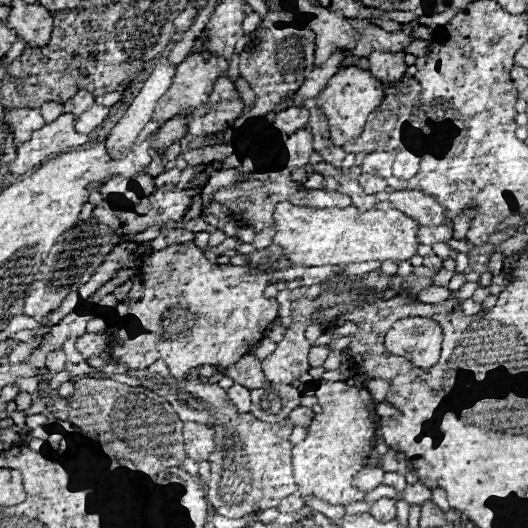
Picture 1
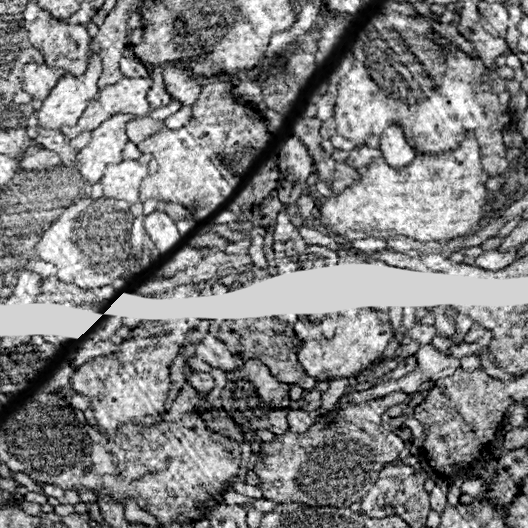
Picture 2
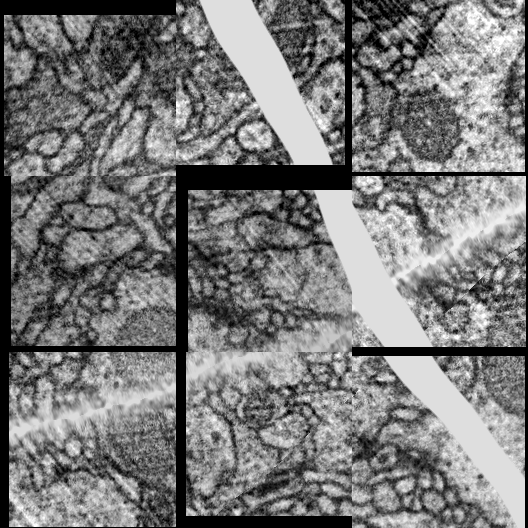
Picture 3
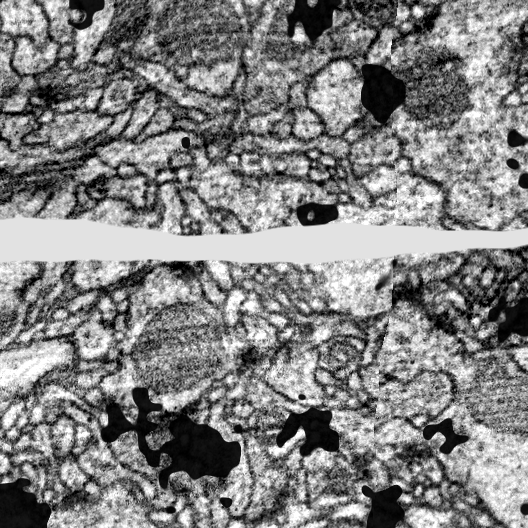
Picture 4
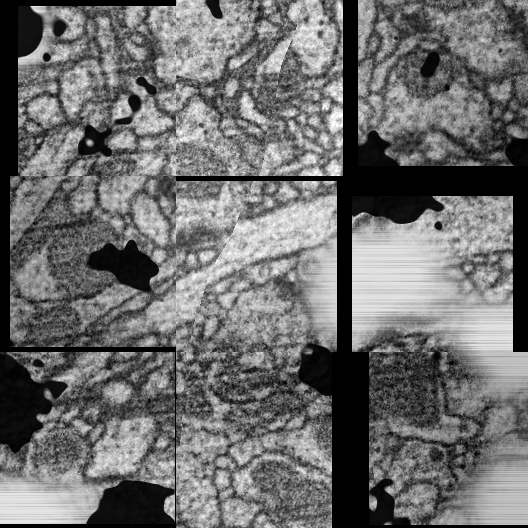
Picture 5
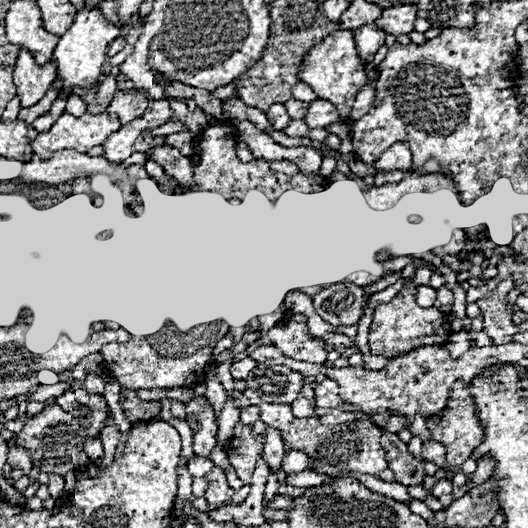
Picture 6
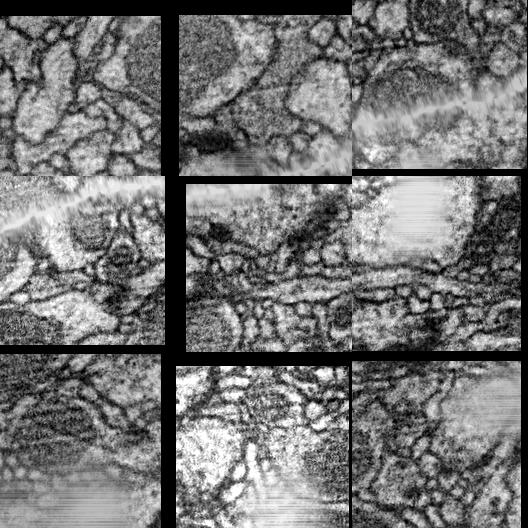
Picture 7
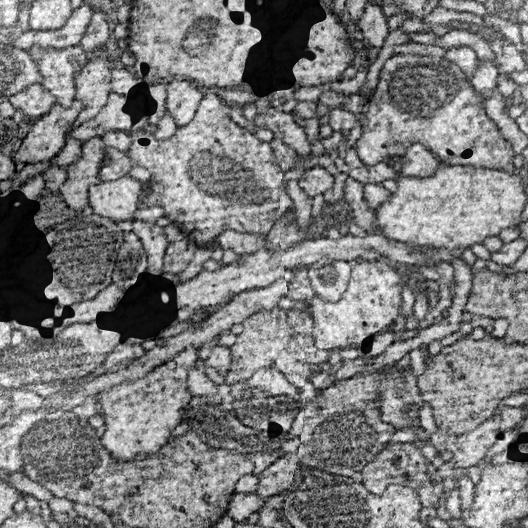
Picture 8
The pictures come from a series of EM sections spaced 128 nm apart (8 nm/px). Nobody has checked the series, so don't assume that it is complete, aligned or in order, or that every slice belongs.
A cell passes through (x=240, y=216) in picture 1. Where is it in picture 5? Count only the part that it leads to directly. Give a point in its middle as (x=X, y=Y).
(x=194, y=169)

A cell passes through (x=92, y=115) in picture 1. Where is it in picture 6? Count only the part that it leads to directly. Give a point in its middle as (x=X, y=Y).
(x=126, y=107)

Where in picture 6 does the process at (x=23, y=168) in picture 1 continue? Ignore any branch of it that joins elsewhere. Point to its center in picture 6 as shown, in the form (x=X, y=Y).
(x=82, y=132)

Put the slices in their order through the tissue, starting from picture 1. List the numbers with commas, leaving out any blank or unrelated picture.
1, 3, 4, 6, 7, 2, 8, 5

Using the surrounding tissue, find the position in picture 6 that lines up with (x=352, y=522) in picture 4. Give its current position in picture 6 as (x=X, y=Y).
(x=354, y=490)

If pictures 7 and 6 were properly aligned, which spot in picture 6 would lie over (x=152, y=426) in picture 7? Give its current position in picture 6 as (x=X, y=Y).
(x=161, y=415)

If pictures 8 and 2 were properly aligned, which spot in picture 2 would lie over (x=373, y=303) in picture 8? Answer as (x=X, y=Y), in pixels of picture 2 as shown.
(x=362, y=332)

